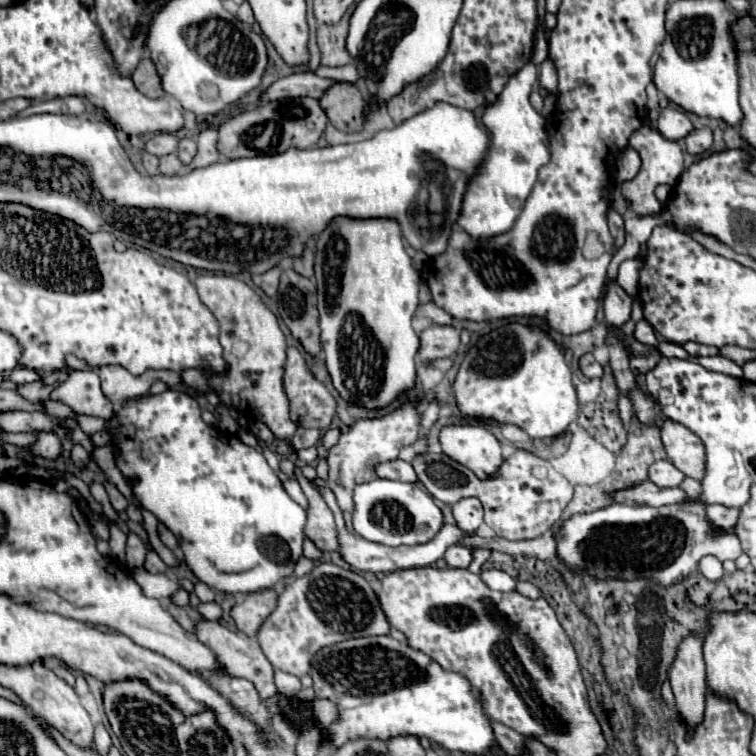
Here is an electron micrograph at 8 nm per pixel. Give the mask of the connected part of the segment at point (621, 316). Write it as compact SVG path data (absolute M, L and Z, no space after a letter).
M612 280L608 284L608 290L606 290L604 298L602 298L602 306L604 306L606 322L620 328L630 318L632 298L618 286L616 280Z

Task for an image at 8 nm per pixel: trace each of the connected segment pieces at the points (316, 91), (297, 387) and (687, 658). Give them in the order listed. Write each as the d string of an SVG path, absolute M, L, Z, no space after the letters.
M298 72L284 78L278 78L274 84L268 86L268 90L260 96L262 102L266 100L284 100L284 98L298 98L298 96L310 96L320 98L326 88L330 88L334 80L320 78L314 72Z
M290 346L286 354L288 354L288 362L286 362L286 372L284 372L284 388L286 388L286 394L290 396L290 416L292 416L292 420L302 428L324 430L326 426L332 424L332 418L336 416L336 398L308 370L306 360L300 354L298 348Z
M688 634L678 642L668 676L676 698L676 710L688 724L698 724L704 716L704 700L708 690L702 658L702 636Z

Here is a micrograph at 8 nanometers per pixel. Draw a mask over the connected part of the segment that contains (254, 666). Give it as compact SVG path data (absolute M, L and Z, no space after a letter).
M198 620L194 624L194 634L196 638L206 644L214 654L216 654L216 660L220 662L220 666L234 678L244 678L244 680L250 680L258 694L260 694L260 700L266 700L270 696L276 694L276 686L274 686L274 668L272 664L268 662L268 658L264 656L260 644L250 638L250 636L244 636L244 634L236 634L232 630L228 630L226 626L222 626L220 622L210 622L210 620Z

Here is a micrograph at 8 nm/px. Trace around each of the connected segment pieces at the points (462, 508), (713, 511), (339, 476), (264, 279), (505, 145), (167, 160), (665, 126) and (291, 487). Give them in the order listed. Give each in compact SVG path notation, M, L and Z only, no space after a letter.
M462 498L452 506L454 518L458 528L462 528L464 532L476 532L478 526L484 522L482 520L482 504L478 498Z
M710 504L710 506L706 506L704 510L706 510L708 520L710 520L716 528L720 528L720 530L724 530L724 532L732 532L732 530L734 530L734 524L736 524L738 512L740 512L738 508L726 508L726 506L722 506L722 504Z
M404 402L400 408L392 410L386 416L356 420L340 436L340 442L334 448L328 450L330 476L328 476L326 482L328 482L328 488L336 496L336 502L340 506L340 510L346 510L346 512L354 510L354 502L352 502L354 486L362 484L362 482L370 482L374 478L374 464L398 458L398 452L404 446L410 446L418 440L418 434L420 434L418 406L420 406L420 402Z
M274 266L274 268L270 268L270 270L264 272L264 274L254 274L252 280L254 280L254 284L260 286L268 296L276 296L276 292L278 292L280 272L282 272L282 270L280 270L278 266Z
M528 62L520 72L516 72L510 78L502 96L498 96L498 100L490 104L484 112L484 116L500 116L500 118L496 118L492 130L486 124L486 132L490 134L490 148L486 152L484 162L478 166L476 174L470 178L466 186L462 210L456 220L458 226L472 238L492 238L508 232L516 222L518 214L522 212L524 202L536 184L538 170L550 162L544 118L532 108L528 100L536 80L538 80L536 66Z
M168 154L168 156L162 156L160 158L160 172L162 174L182 174L184 172L184 164L178 160L176 154Z
M664 108L660 110L660 118L656 122L658 132L666 136L668 140L682 140L688 132L694 130L688 116L678 108Z
M294 478L286 480L286 482L284 482L284 490L288 492L288 496L290 496L294 502L298 502L302 508L306 508L306 496L304 496L298 480L294 480Z

